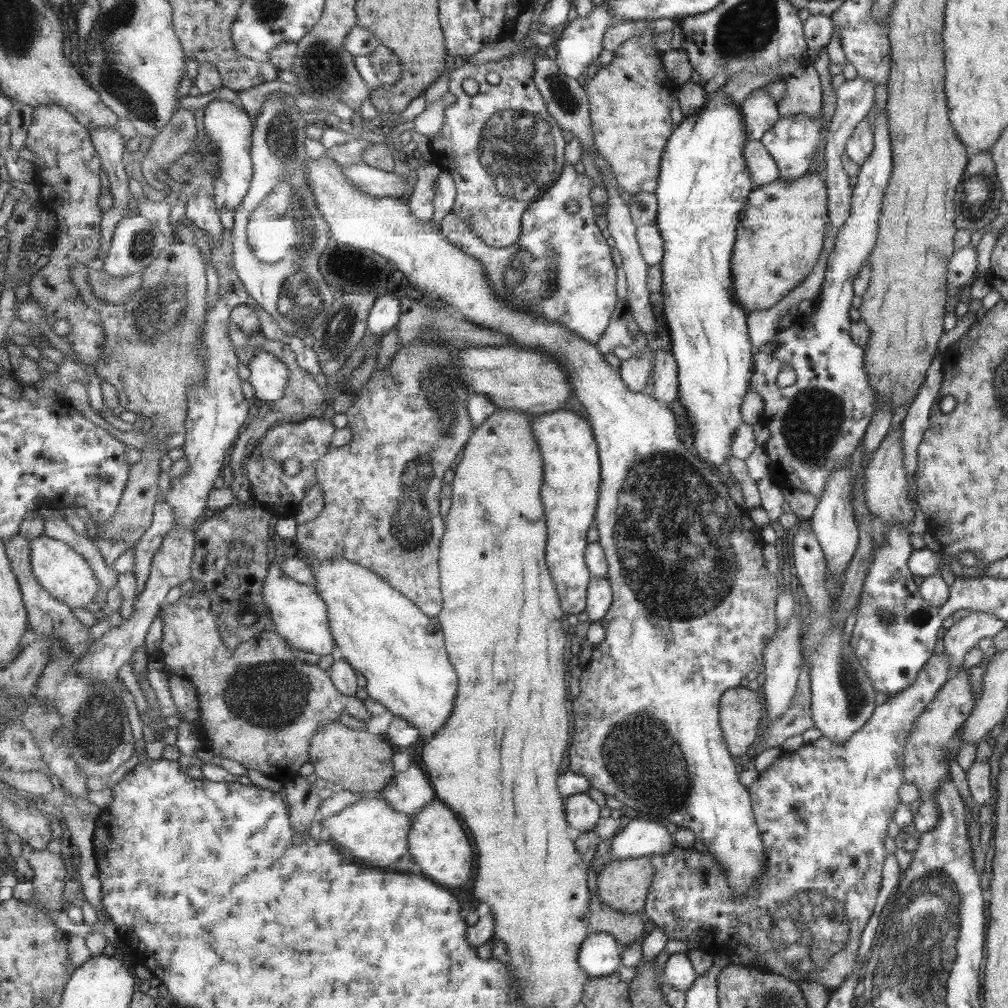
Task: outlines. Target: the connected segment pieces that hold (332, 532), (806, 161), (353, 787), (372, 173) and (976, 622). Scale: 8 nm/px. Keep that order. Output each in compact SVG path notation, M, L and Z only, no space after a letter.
M416 342L409 348L398 349L391 358L387 369L373 371L368 382L358 393L354 394L355 401L345 412L348 418L347 426L353 434L352 440L346 445L332 447L318 462L316 470L318 486L323 489L326 500L323 512L313 520L298 523L294 539L296 550L301 550L305 554L305 558L309 558L309 560L348 558L361 566L377 570L377 574L381 574L391 586L413 599L413 602L416 602L417 606L421 606L421 610L430 617L438 617L443 610L440 552L447 529L446 517L443 516L441 510L440 497L444 485L443 476L445 476L445 470L449 469L451 464L455 462L457 454L465 449L474 430L468 411L468 398L471 396L471 392L468 392L464 387L462 378L460 378L458 373L460 370L456 366L457 359L457 350L451 350L451 348L441 350L441 346L423 346L423 342Z
M796 114L795 116L779 118L769 131L764 132L764 135L758 141L775 161L778 180L792 182L806 174L816 147L820 142L824 144L825 137L826 130L822 128L822 116L807 118L804 114Z
M339 720L324 724L323 728L313 736L311 742L310 762L315 764L314 774L331 781L337 789L345 789L354 793L380 791L395 776L393 754L397 750L386 736L369 734L362 728L355 730Z
M365 161L353 166L342 167L344 173L354 182L359 190L373 198L408 197L416 180L411 173L404 171L389 172L369 166Z
M970 611L943 631L943 652L950 658L949 678L962 669L963 656L968 650L977 647L983 638L993 638L1003 630L1004 620L981 611Z

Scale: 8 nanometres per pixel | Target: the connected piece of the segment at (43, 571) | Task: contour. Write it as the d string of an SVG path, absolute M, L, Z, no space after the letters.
M45 534L30 541L30 545L32 546L32 571L45 590L73 608L81 608L94 602L98 591L98 578L87 558L71 548L70 544Z

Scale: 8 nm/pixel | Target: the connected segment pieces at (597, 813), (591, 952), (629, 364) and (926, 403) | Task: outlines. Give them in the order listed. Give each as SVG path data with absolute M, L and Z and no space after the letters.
M587 793L575 794L565 800L568 821L575 834L593 831L601 820L601 806Z
M606 932L591 933L580 953L580 965L591 977L608 977L619 972L623 952L616 936Z
M652 345L651 349L644 353L634 351L634 347L632 349L632 357L622 361L619 369L628 387L638 393L647 386L649 378L653 376L651 372L654 372L654 353L656 349L655 345Z
M938 355L929 365L928 376L920 384L912 398L907 413L902 420L903 472L906 480L914 478L916 467L916 448L928 430L929 411L936 400L942 379L943 356Z

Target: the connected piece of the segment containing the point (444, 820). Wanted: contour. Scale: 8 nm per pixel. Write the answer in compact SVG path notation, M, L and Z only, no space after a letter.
M436 798L423 812L412 818L411 830L409 833L408 847L409 854L415 858L415 864L423 868L423 872L433 878L439 884L447 886L465 886L467 880L473 878L473 862L475 862L475 850L473 850L473 839L461 818L455 816L443 801Z

